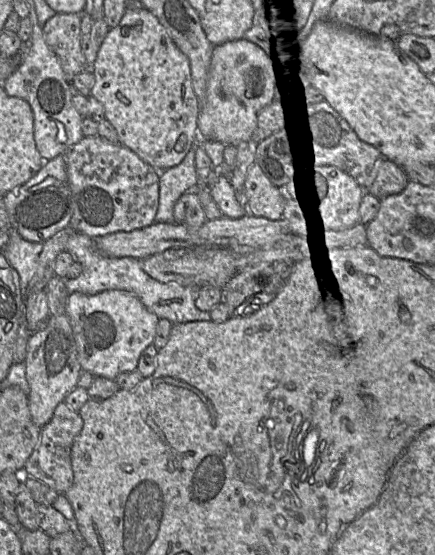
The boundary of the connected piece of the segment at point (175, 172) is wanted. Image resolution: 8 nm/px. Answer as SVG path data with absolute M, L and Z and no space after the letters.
M194 145L176 166L160 171L159 204L155 222L174 223L173 208L178 198L197 183Z

